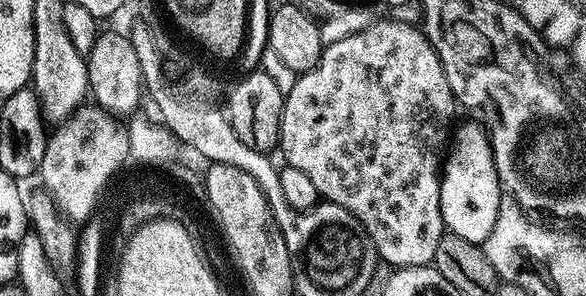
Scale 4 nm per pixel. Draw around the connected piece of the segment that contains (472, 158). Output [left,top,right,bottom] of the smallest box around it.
[440,124,502,245]

